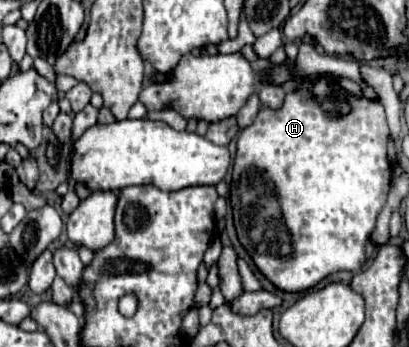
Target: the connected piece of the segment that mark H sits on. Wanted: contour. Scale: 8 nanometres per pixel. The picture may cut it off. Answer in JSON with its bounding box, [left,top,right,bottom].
[231,79,391,293]

